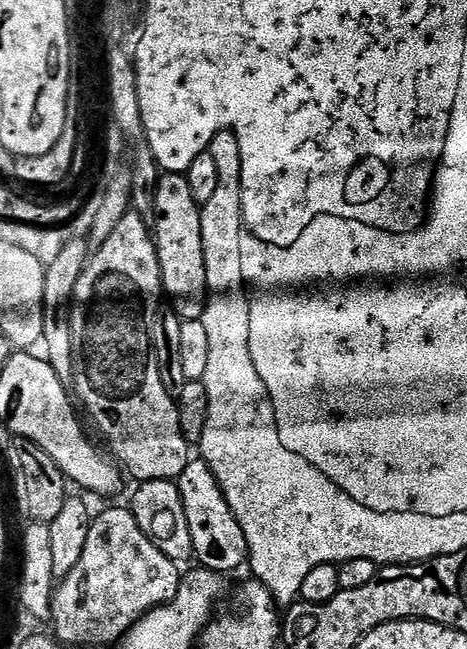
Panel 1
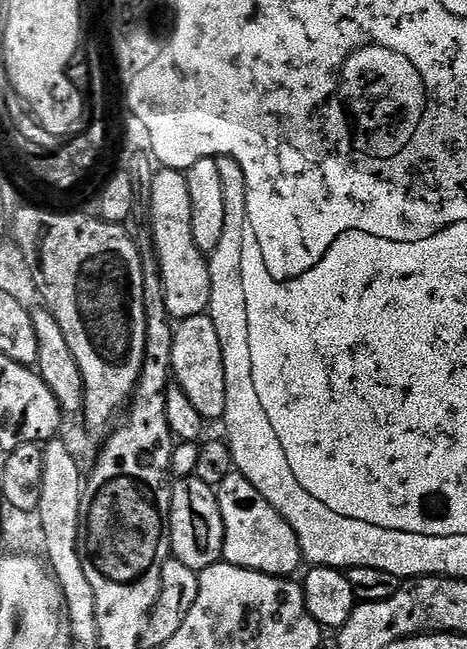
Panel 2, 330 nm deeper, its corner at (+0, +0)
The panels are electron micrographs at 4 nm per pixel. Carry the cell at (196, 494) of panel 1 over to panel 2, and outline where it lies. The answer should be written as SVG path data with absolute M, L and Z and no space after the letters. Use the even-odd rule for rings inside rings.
M231 472L216 488L216 497L224 523L223 563L285 578L301 571L302 557L296 531L241 472Z

